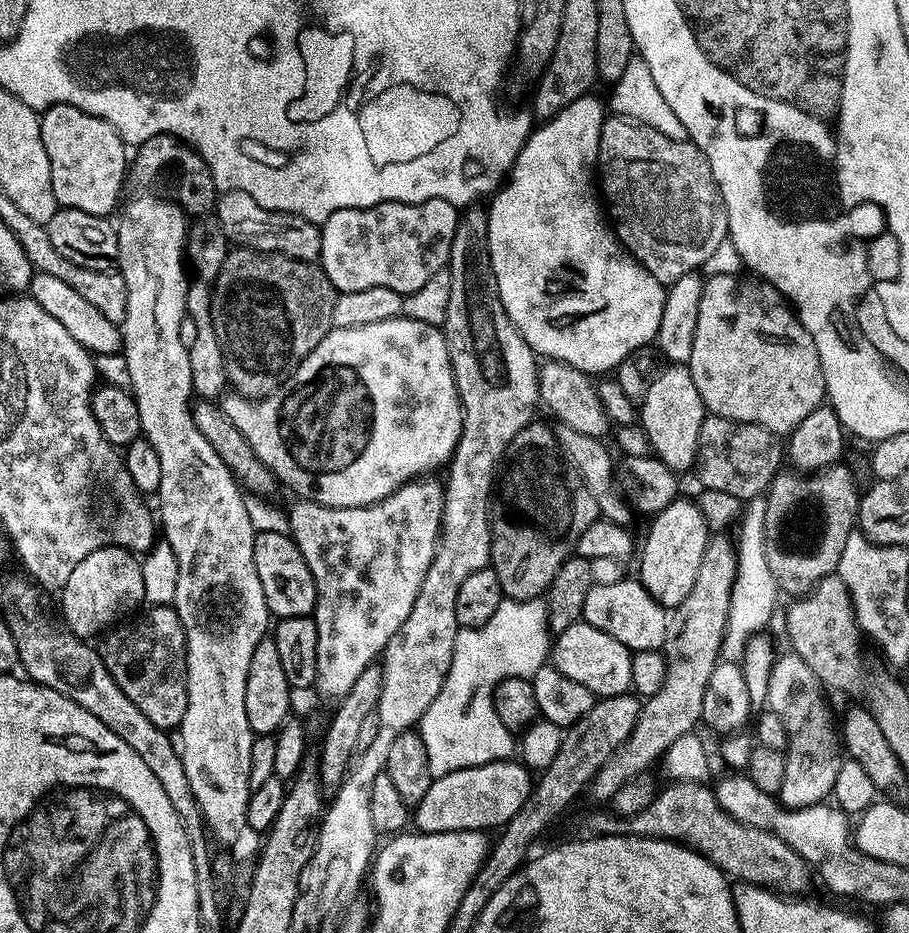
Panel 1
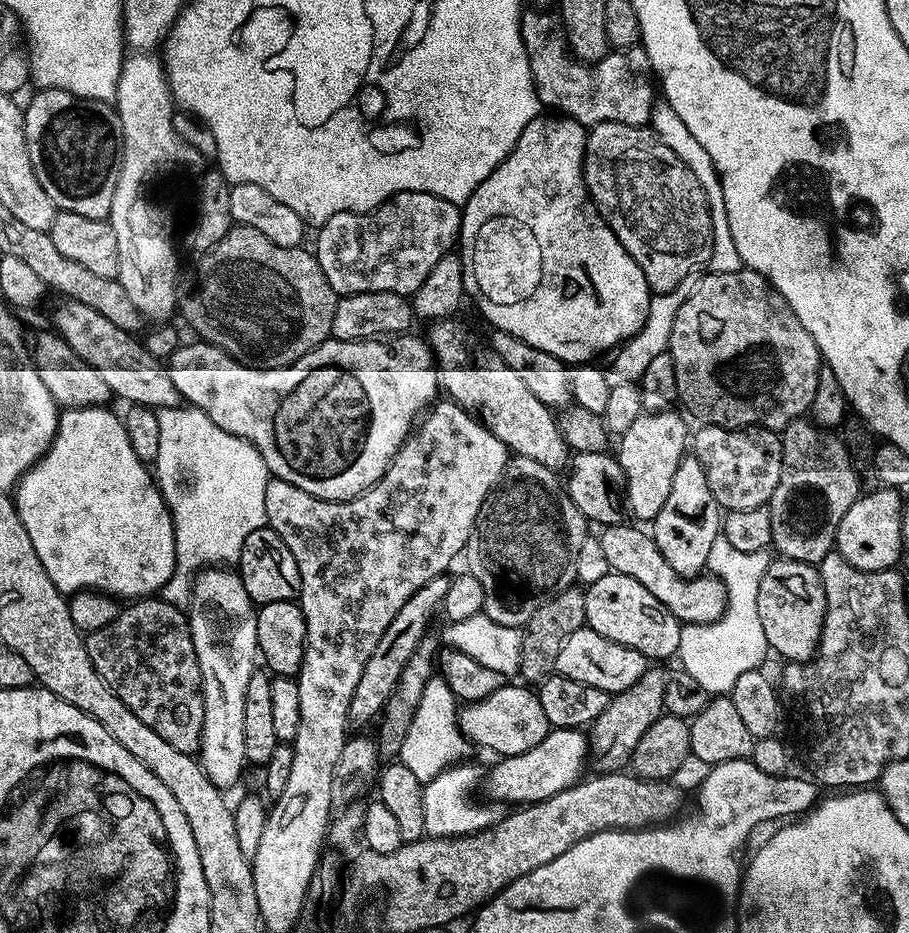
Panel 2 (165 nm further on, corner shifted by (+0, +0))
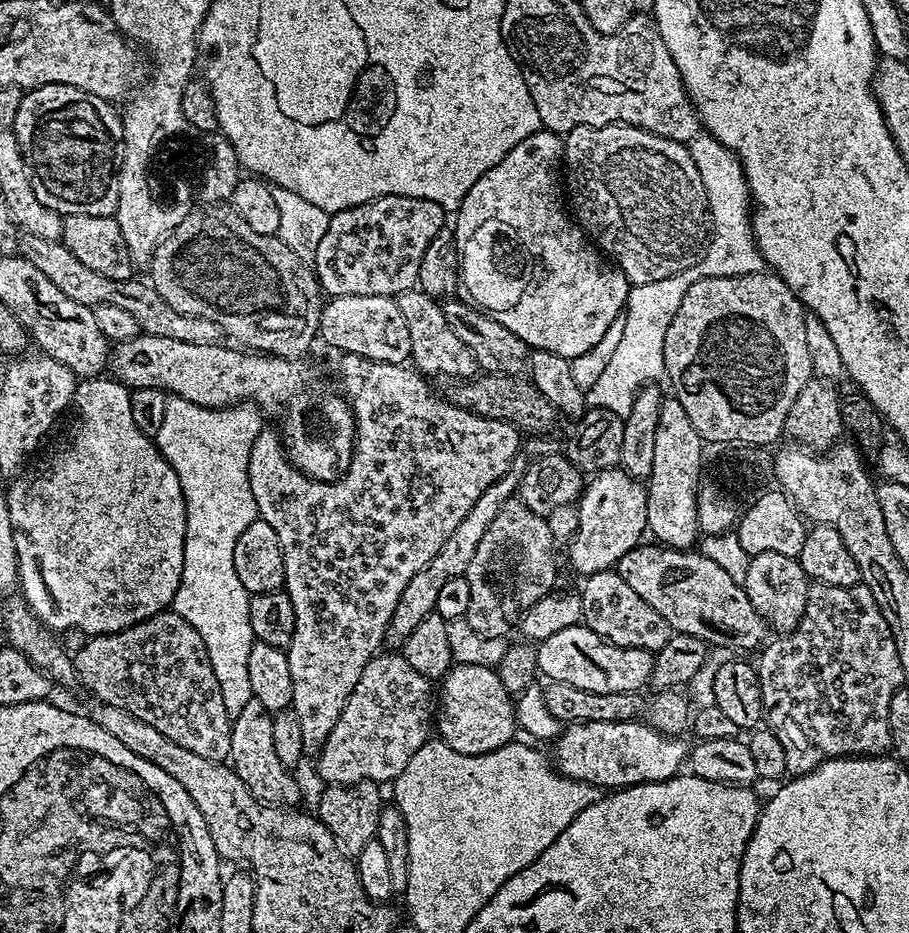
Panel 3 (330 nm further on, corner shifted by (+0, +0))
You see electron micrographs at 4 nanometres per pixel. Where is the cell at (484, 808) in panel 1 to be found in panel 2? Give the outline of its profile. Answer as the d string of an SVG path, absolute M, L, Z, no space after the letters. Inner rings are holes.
M552 728L542 742L538 743L538 746L534 746L532 750L497 759L497 764L493 766L492 773L489 776L487 773L486 784L488 780L489 790L502 803L512 804L508 806L523 806L525 804L533 804L534 802L542 802L546 798L550 798L554 794L566 790L571 784L575 784L577 780L581 779L585 775L584 764L586 768L586 761L589 759L589 756L588 736L581 729Z

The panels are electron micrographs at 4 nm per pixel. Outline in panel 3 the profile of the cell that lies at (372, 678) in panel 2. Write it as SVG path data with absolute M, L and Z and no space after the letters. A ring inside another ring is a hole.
M520 458L513 460L508 472L502 474L502 478L498 478L498 482L491 484L482 494L482 498L478 498L478 502L474 502L474 506L470 506L470 514L466 514L466 518L462 518L462 522L458 522L454 534L450 534L450 538L446 538L446 542L442 542L442 550L438 550L434 559L422 570L418 570L418 574L414 574L414 578L410 578L406 590L402 590L402 598L398 598L398 606L394 606L394 618L390 618L390 622L386 626L383 642L385 649L403 649L406 638L410 638L410 634L418 627L418 622L422 622L422 618L426 618L436 611L438 589L446 582L450 582L450 578L458 578L467 573L470 558L474 558L474 550L478 550L478 542L482 542L482 534L486 534L490 522L494 522L498 510L502 510L504 503L517 495L517 488L526 467L525 461L522 462L522 460Z

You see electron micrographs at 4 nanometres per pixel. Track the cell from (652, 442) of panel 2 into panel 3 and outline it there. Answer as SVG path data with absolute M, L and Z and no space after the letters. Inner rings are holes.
M619 466L595 473L583 485L583 493L576 504L578 530L566 548L573 570L587 578L596 572L615 569L622 554L637 547L645 539L648 532L647 497L647 487Z

